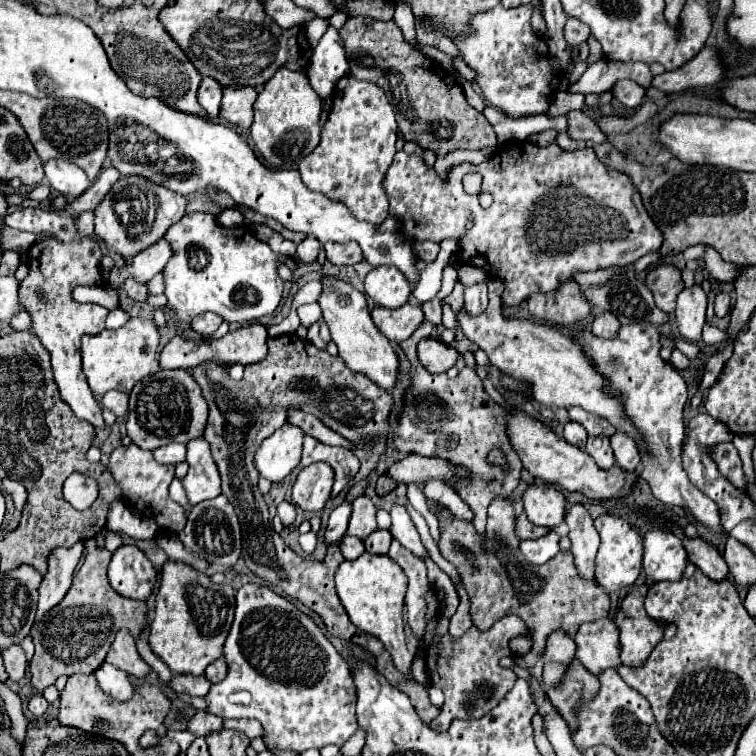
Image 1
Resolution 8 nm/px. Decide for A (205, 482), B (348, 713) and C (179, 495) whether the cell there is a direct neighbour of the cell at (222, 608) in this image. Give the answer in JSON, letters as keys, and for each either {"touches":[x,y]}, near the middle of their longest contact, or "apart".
{"A":"apart","B":{"touches":[231,624]},"C":"apart"}

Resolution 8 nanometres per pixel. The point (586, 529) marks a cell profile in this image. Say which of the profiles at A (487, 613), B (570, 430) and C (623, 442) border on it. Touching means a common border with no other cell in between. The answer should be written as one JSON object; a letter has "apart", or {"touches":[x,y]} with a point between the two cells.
{"A":{"touches":[577,570]},"B":"apart","C":"apart"}

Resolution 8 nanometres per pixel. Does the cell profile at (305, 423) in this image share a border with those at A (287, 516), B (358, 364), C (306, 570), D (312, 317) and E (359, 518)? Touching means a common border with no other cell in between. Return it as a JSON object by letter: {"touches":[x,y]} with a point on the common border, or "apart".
{"A":"apart","B":"apart","C":{"touches":[322,422]},"D":"apart","E":"apart"}

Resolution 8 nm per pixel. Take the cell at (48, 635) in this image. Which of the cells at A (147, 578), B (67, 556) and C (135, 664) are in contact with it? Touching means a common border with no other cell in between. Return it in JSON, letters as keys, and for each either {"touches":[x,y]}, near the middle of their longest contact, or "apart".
{"A":{"touches":[115,590]},"B":{"touches":[61,600]},"C":{"touches":[114,639]}}

